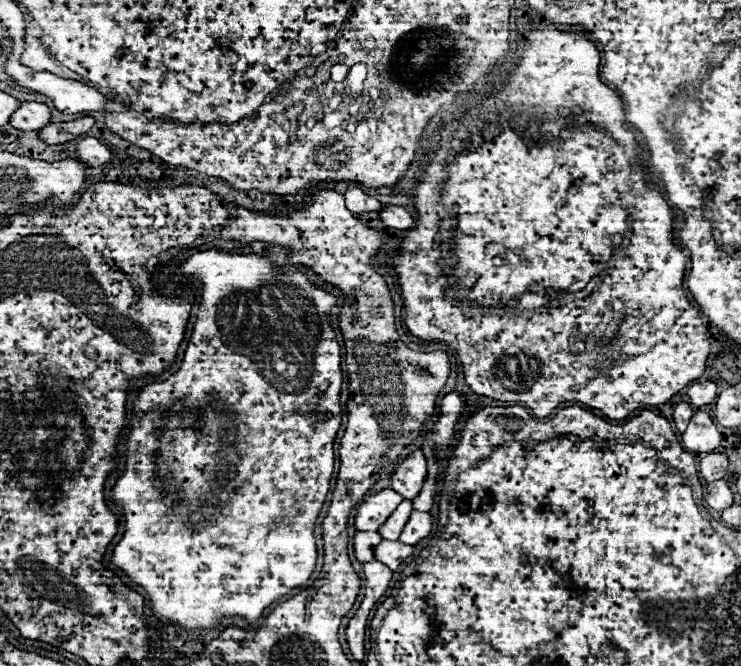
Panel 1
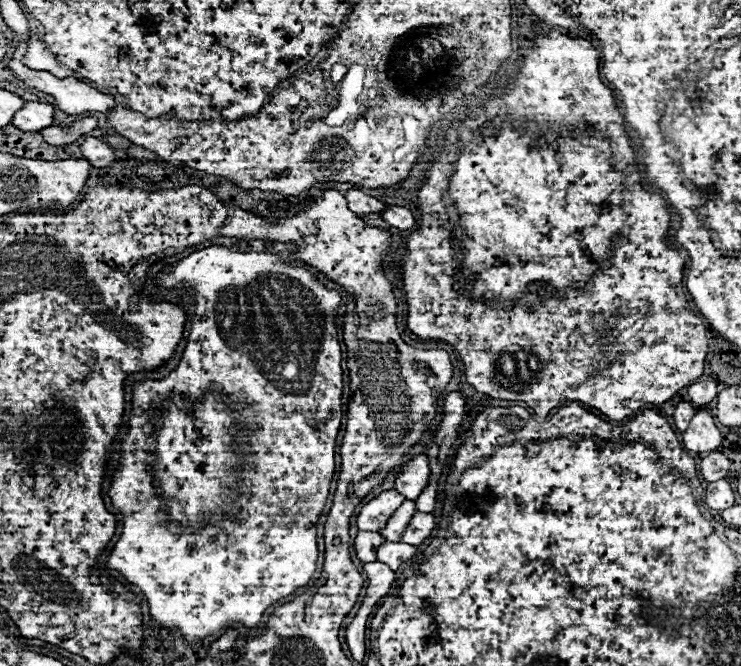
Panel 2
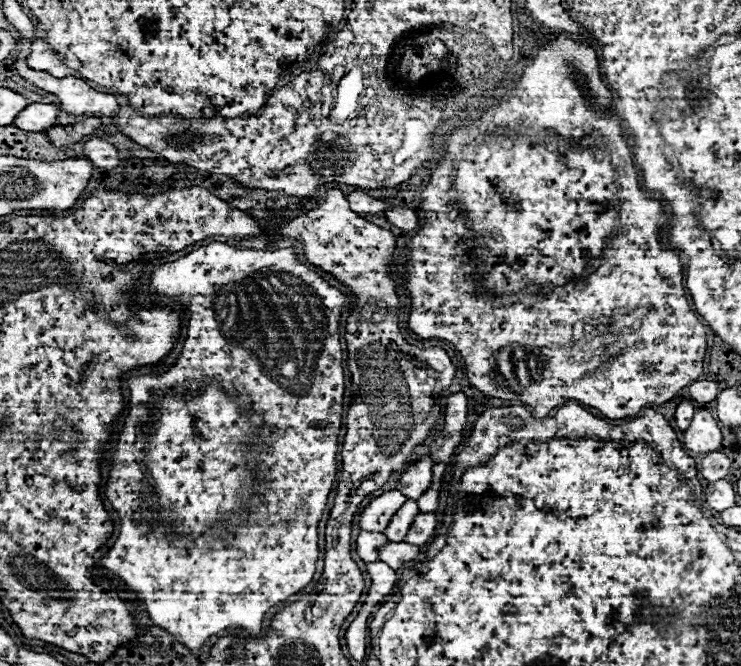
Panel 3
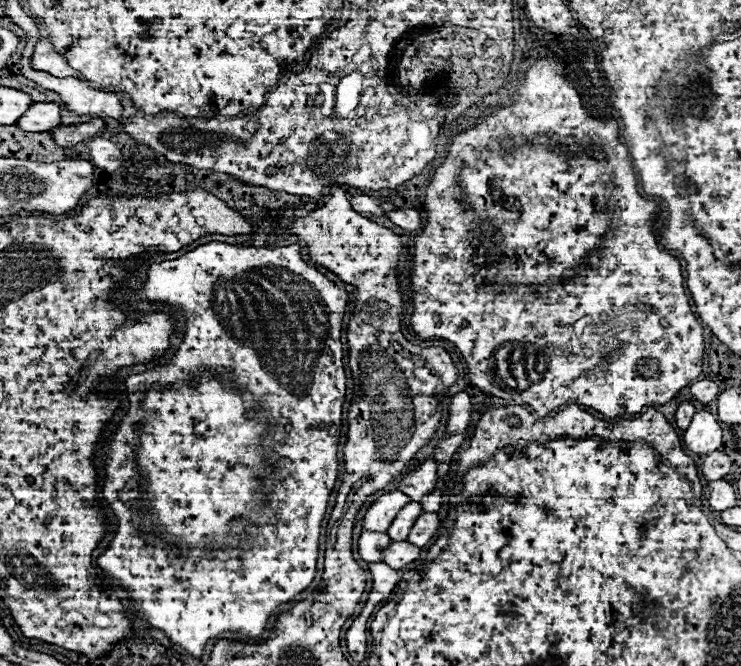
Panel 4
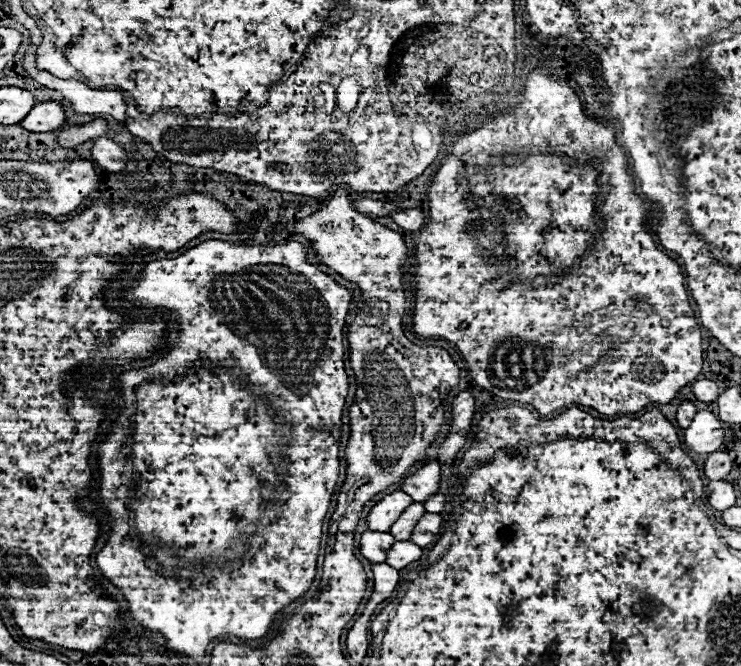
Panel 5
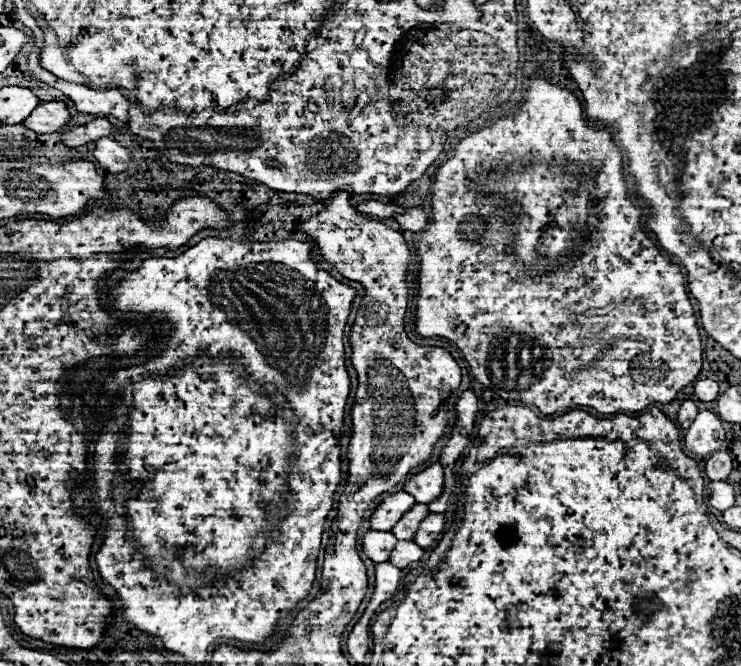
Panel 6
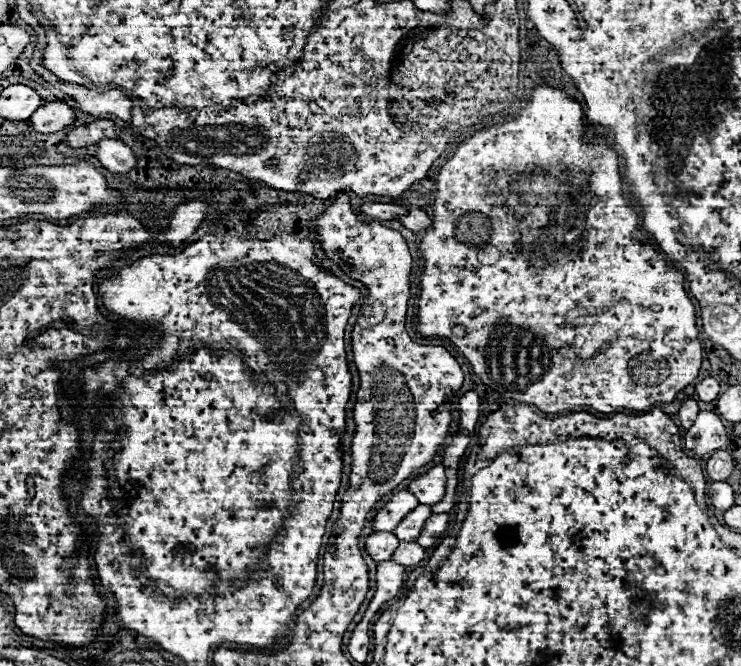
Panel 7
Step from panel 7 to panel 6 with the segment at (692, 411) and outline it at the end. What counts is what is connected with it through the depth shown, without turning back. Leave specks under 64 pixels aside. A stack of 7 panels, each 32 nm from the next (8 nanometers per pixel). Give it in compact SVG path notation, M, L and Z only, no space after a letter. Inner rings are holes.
M684 400L684 404L678 410L678 422L682 428L690 428L690 424L694 422L694 416L698 414L698 406L694 400Z

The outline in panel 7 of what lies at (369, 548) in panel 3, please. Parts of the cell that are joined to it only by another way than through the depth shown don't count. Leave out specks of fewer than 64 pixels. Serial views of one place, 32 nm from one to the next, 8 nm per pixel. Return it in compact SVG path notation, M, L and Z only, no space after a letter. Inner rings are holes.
M372 532L366 538L366 552L376 560L376 562L384 562L390 560L390 556L394 554L394 550L398 548L398 538L390 532Z

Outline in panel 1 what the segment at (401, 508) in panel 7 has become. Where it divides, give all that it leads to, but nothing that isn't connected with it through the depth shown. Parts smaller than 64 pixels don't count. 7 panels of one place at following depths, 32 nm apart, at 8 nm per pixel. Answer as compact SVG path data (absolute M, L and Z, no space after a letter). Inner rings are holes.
M382 490L374 496L370 496L360 508L358 508L358 514L356 514L356 528L358 530L378 530L386 520L388 516L398 508L398 504L402 502L402 496L398 496L398 492L394 490Z

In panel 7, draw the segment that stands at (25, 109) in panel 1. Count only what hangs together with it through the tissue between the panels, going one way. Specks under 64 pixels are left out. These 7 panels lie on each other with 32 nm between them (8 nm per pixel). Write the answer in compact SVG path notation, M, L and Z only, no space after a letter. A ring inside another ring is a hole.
M48 102L46 106L38 108L38 112L34 112L28 122L36 132L52 134L72 126L76 122L76 110L70 108L66 102Z

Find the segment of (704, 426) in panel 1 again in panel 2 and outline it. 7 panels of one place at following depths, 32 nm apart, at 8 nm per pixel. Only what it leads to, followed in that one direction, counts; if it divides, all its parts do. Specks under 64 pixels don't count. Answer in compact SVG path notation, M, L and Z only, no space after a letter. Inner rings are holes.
M698 410L688 430L684 432L684 446L692 452L712 452L718 450L720 442L722 442L722 434L710 412Z

